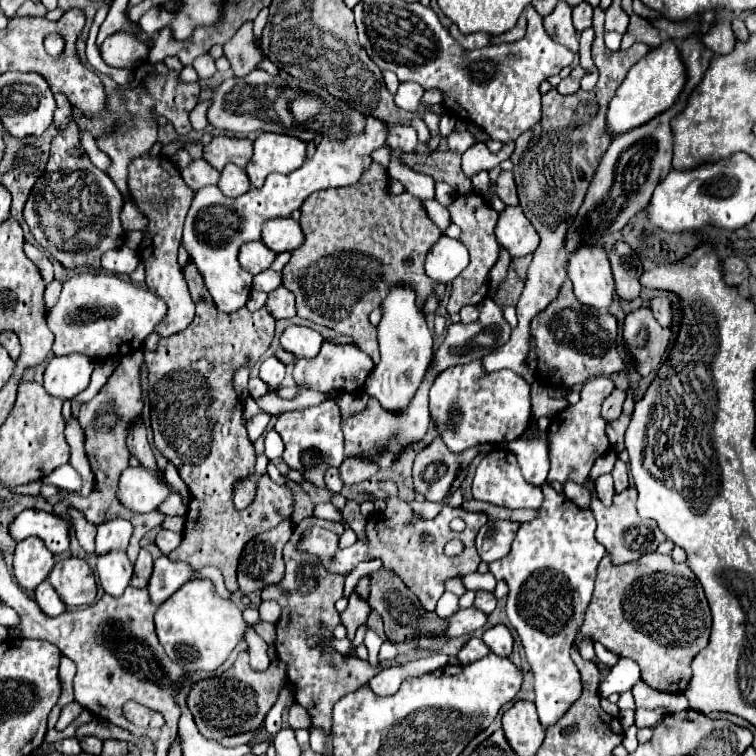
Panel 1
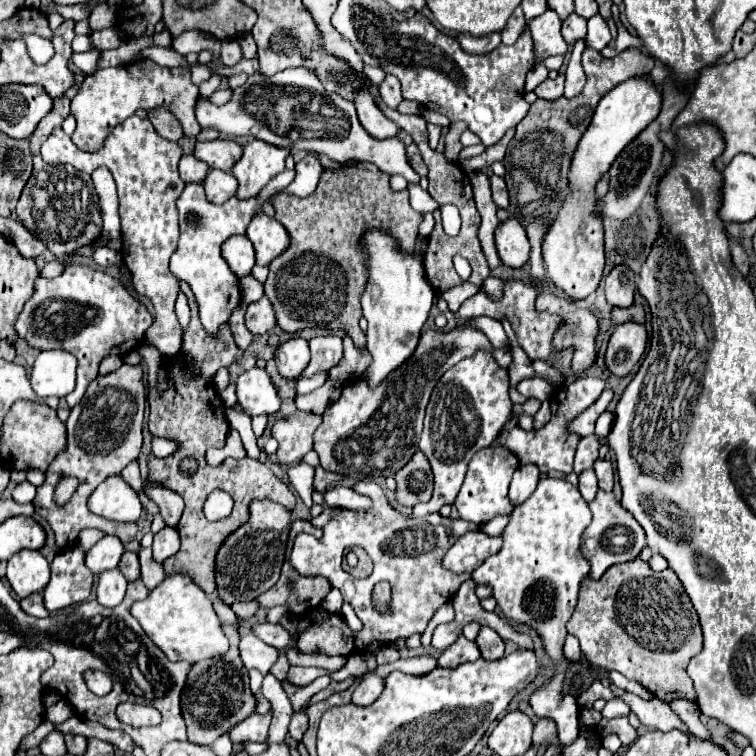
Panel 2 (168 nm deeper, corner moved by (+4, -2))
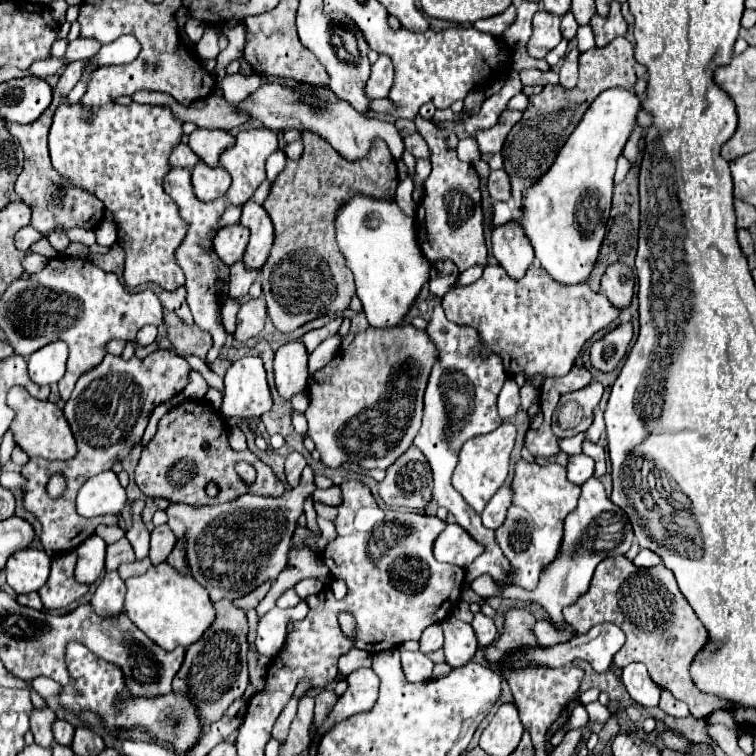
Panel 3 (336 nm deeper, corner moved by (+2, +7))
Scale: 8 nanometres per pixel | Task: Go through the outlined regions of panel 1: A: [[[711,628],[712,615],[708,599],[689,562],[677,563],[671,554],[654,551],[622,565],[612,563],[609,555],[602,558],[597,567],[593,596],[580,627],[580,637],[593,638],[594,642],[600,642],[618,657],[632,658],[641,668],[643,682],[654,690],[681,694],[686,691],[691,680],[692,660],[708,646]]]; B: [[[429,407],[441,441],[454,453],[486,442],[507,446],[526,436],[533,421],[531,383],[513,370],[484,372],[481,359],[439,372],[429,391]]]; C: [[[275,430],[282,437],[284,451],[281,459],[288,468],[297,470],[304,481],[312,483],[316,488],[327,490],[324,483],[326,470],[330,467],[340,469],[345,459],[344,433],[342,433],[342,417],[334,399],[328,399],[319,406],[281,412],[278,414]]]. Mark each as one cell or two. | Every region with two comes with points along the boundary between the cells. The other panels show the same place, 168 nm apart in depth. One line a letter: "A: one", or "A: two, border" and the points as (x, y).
A: one
B: one
C: one

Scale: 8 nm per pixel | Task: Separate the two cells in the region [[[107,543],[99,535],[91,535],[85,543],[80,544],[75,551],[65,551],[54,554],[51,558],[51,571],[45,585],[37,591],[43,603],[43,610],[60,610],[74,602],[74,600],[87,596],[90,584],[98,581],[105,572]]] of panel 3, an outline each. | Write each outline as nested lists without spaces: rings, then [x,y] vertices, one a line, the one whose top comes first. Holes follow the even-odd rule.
[[[91,535],[76,550],[77,563],[75,576],[77,581],[92,584],[105,572],[107,543],[99,535]]]
[[[76,550],[52,556],[49,579],[37,591],[43,610],[60,610],[72,601],[88,595],[89,584],[77,581],[75,576],[77,559]]]

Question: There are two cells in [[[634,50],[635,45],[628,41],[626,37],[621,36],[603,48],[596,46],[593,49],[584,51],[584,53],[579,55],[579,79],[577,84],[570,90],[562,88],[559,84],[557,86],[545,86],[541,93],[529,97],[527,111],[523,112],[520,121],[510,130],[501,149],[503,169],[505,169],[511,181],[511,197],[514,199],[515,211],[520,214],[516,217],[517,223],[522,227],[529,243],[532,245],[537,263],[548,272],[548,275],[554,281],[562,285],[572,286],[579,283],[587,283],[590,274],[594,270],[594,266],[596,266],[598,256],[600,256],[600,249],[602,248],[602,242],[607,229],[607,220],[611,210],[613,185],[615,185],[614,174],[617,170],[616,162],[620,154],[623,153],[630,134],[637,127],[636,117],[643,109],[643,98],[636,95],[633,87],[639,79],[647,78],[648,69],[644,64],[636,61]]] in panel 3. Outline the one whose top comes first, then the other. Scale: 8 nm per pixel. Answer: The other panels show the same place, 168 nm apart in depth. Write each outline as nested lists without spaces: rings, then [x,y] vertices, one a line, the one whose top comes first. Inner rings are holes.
[[[621,36],[603,48],[596,46],[584,51],[579,55],[579,79],[572,89],[566,90],[559,84],[545,86],[541,93],[529,97],[527,111],[523,112],[520,121],[510,130],[501,149],[503,169],[510,177],[511,197],[514,199],[516,213],[520,214],[524,210],[524,190],[533,187],[552,167],[554,158],[568,141],[592,101],[605,89],[633,88],[639,79],[647,78],[648,69],[636,61],[634,50],[635,45]]]
[[[614,87],[602,91],[554,158],[552,167],[533,187],[524,190],[524,210],[516,217],[517,223],[532,245],[537,263],[557,283],[569,286],[587,283],[596,266],[611,210],[616,162],[637,127],[636,117],[642,109],[643,98],[638,97],[633,88]]]

